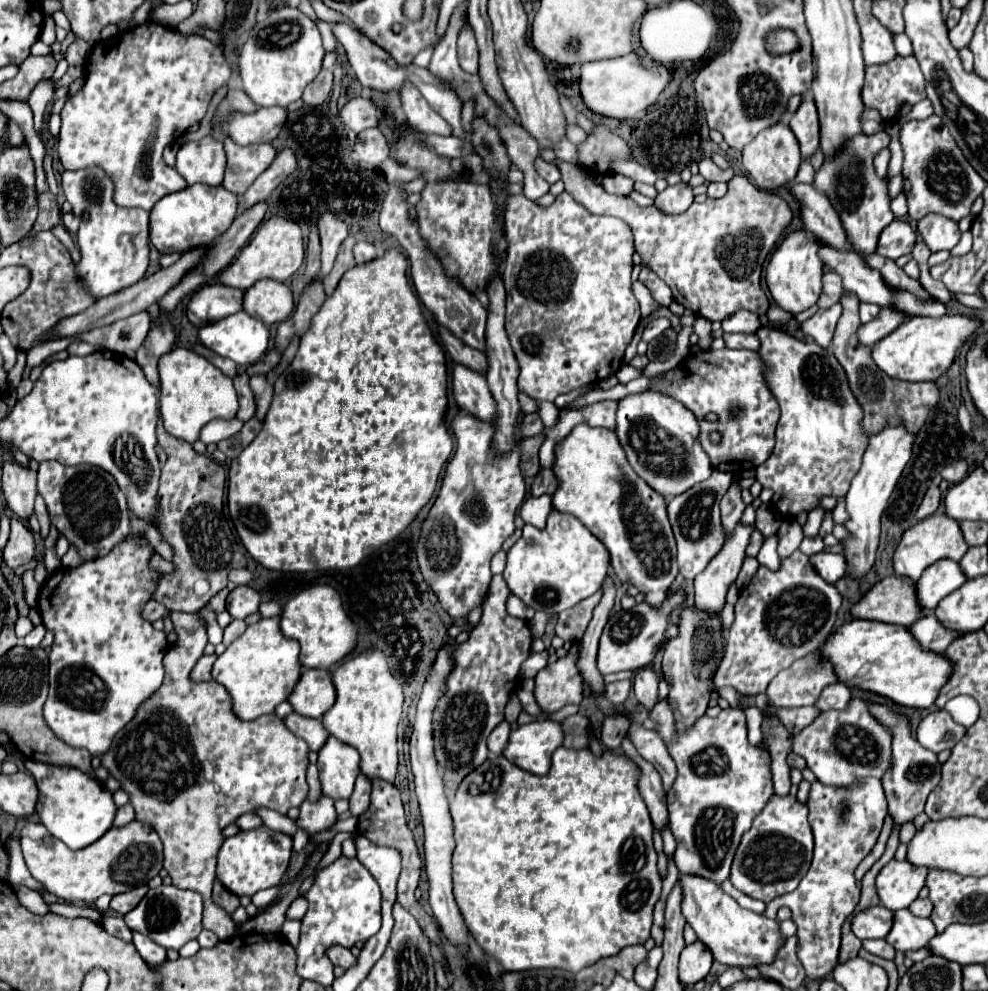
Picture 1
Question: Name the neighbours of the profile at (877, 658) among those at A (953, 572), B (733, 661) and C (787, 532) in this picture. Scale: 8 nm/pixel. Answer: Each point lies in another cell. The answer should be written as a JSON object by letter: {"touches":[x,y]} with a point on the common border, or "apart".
{"A":"apart","B":{"touches":[826,640]},"C":"apart"}

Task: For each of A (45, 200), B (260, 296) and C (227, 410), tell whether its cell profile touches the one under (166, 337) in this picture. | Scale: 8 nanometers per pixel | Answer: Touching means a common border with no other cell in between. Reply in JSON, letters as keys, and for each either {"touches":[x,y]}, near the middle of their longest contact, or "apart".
{"A":"apart","B":"apart","C":{"touches":[158,366]}}

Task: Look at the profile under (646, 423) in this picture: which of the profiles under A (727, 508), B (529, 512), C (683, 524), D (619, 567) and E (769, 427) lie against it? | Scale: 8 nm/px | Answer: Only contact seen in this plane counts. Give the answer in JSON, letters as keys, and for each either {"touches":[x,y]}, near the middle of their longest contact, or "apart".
{"A":"apart","B":"apart","C":{"touches":[691,487]},"D":{"touches":[634,470]},"E":{"touches":[695,418]}}

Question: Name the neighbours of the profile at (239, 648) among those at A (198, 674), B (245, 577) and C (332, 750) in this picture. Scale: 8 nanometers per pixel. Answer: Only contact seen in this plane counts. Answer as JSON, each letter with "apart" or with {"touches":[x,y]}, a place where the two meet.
{"A":{"touches":[212,666]},"B":"apart","C":"apart"}

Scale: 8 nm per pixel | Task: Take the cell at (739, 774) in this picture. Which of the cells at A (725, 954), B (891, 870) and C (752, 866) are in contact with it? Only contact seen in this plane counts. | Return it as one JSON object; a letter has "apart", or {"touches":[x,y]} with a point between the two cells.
{"A":{"touches":[701,876]},"B":"apart","C":{"touches":[744,832]}}

